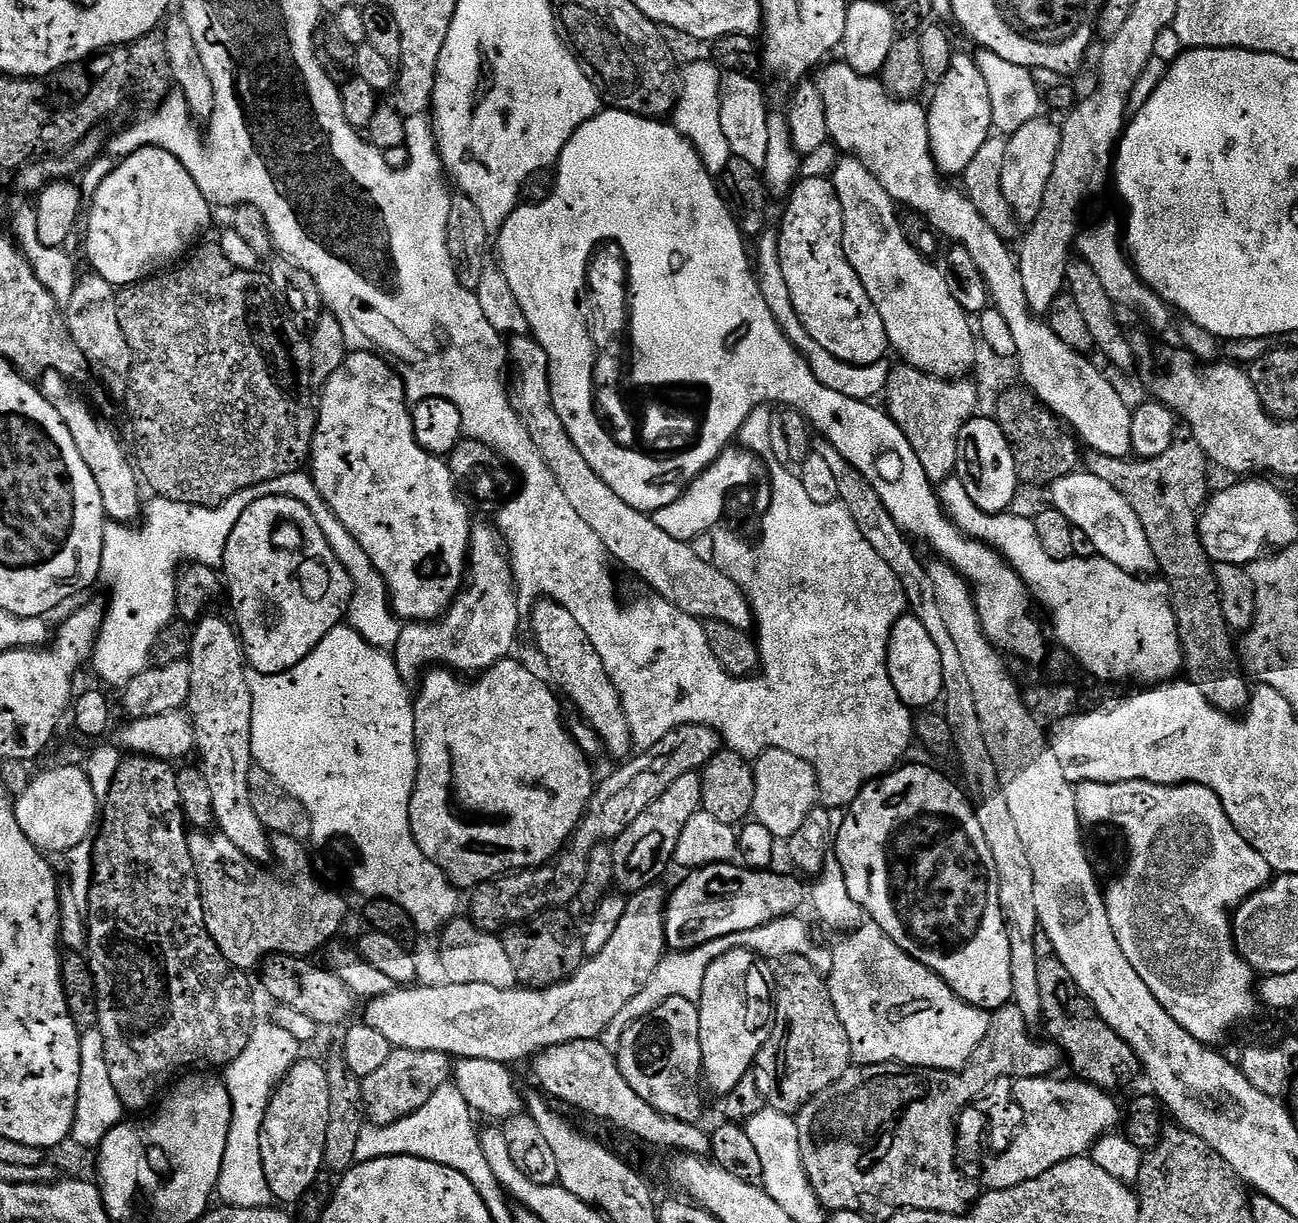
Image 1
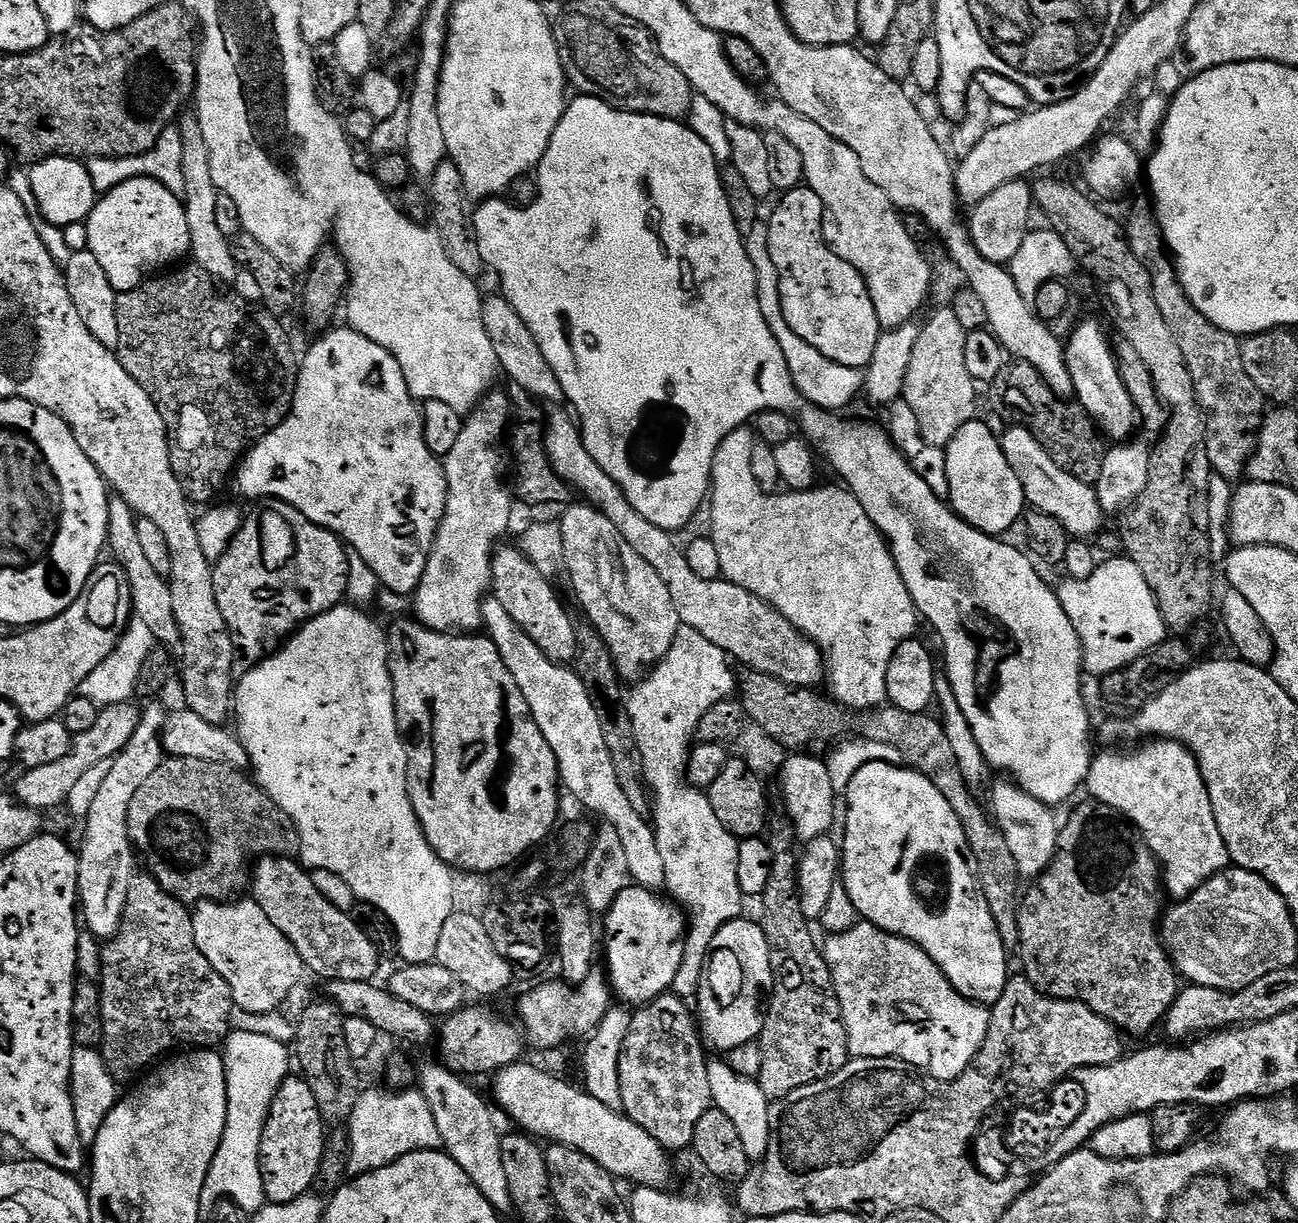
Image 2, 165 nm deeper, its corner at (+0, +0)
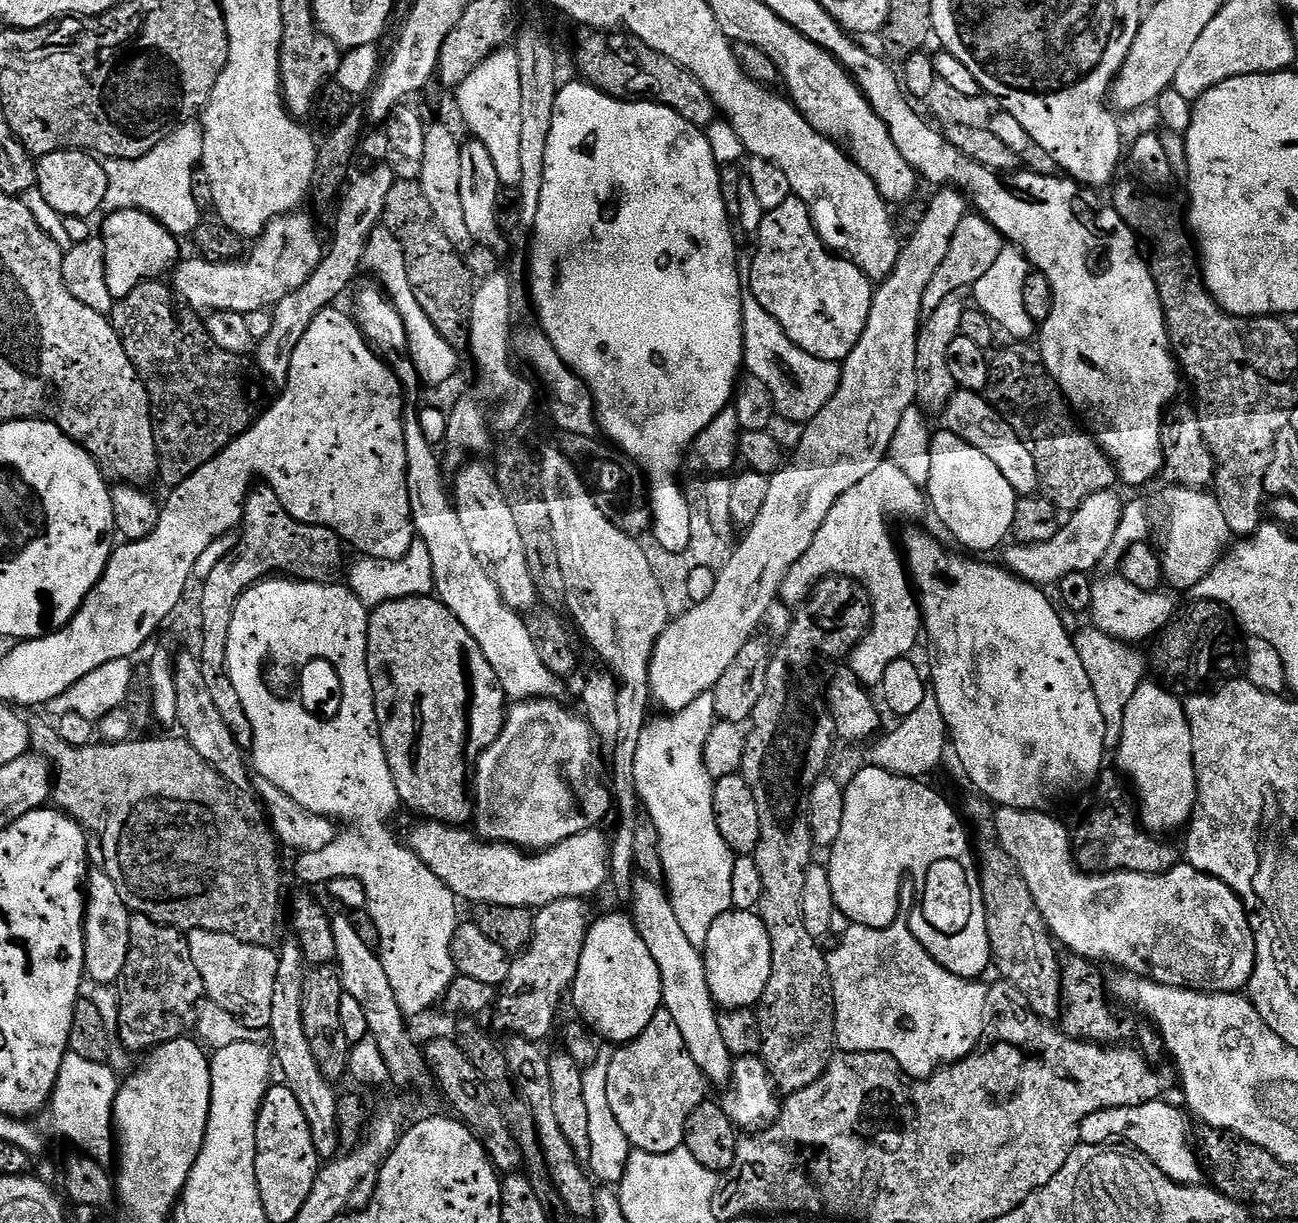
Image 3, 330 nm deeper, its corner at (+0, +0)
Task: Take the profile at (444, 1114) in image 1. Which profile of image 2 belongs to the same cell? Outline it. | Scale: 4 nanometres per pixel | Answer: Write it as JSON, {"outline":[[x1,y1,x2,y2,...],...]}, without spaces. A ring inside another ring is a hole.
{"outline":[[365,1087,360,1093,353,1114,346,1123,348,1144,352,1149,348,1152,348,1168,353,1177,378,1170,382,1166,390,1166,396,1160,408,1157,412,1152,426,1152,441,1147,438,1134,438,1122,434,1122,434,1114,430,1114,430,1106,419,1090,389,1090]]}

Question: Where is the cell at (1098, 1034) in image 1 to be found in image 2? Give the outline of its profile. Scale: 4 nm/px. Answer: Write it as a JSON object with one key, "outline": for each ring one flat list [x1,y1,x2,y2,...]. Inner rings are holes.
{"outline":[[1087,803,1069,814,1068,825,1060,829,1055,856,1029,883,1028,893,1019,897,1016,936,1020,939,1022,972,1043,996,1076,1000,1115,1024,1121,1033,1144,1036,1168,1015,1182,987,1168,953,1158,946,1162,869,1144,837,1119,812,1105,804],[1099,836,1100,848,1092,848,1091,840]]}

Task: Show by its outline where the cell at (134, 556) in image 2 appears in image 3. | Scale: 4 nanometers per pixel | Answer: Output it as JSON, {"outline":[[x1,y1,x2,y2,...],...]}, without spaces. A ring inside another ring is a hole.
{"outline":[[181,651,174,660,174,678,176,686,177,725,181,727,183,737,188,744,194,746,198,754,229,785,241,795,252,790,252,776,244,753,239,748,239,741,235,738,228,725,225,724,220,710,214,704,214,698,210,695,201,672,200,661,190,653]]}

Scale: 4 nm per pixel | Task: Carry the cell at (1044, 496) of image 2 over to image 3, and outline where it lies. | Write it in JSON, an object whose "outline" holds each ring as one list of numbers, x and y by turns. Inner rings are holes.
{"outline":[[957,390,942,409,947,431,974,445,998,470,1002,470,1002,478,1010,482,1010,486,1021,497,1028,498,1037,491,1036,467,1030,458,1029,450,1021,440,1021,433,1011,428,1003,418,998,415,997,409,979,392,965,392]]}

